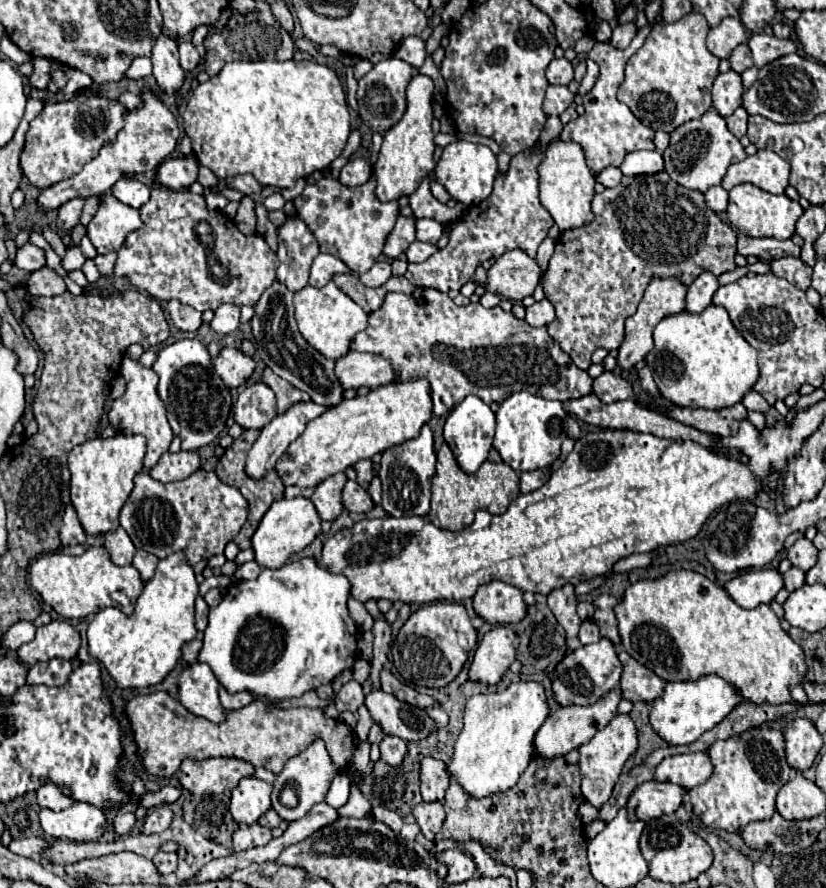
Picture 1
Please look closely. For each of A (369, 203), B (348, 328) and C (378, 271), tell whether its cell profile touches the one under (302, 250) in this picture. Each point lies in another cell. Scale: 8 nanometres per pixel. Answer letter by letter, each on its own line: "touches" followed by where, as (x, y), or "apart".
A: touches (311, 231)
B: touches (301, 288)
C: apart

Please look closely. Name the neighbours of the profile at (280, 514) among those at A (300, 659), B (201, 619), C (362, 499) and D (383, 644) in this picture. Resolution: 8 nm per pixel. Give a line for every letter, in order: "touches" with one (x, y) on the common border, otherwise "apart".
A: touches (273, 568)
B: apart
C: apart
D: apart

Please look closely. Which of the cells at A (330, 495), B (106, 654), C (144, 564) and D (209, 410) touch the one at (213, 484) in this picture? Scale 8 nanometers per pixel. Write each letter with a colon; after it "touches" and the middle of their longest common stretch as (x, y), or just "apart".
A: apart
B: touches (176, 552)
C: touches (149, 552)
D: apart

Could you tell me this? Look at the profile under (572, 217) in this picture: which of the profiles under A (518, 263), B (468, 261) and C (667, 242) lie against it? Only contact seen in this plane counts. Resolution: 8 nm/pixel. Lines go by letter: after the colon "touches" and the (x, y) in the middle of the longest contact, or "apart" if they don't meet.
A: apart
B: touches (538, 189)
C: touches (586, 222)

